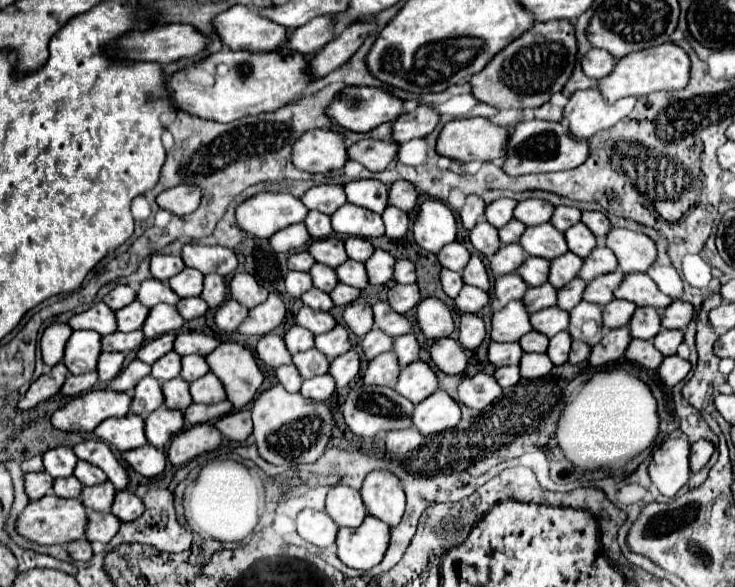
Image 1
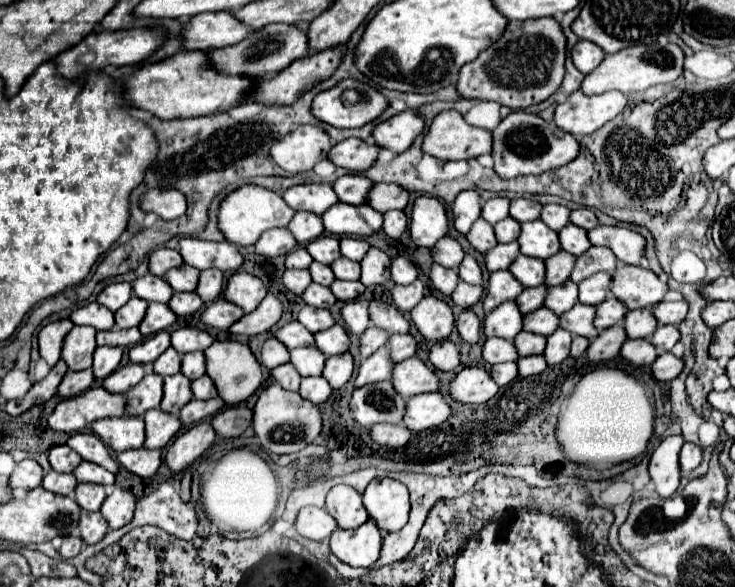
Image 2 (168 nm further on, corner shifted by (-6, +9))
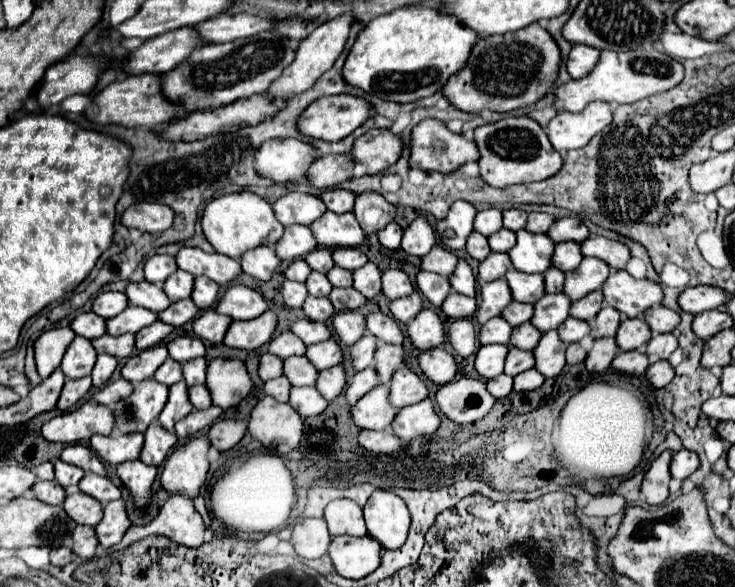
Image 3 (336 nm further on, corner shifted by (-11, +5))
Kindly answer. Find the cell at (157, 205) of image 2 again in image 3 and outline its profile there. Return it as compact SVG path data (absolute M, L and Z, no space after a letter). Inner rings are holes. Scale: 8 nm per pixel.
M139 202L129 206L123 216L121 216L121 224L125 228L137 228L141 232L163 232L167 228L171 228L173 224L173 210L165 204L151 204L151 202Z

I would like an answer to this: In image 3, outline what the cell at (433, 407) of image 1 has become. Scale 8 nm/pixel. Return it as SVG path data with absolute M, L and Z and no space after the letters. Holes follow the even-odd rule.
M429 398L399 410L391 424L393 434L399 436L399 440L403 442L411 442L417 436L433 434L437 428L439 428L439 416Z

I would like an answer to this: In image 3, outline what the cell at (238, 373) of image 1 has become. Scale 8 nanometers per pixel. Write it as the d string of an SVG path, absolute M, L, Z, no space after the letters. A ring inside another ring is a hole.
M215 358L207 368L207 388L213 404L227 410L237 406L253 388L247 368L241 360Z

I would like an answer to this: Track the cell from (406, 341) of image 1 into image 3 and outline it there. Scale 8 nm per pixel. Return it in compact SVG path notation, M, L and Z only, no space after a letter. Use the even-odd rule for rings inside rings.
M379 344L375 350L375 370L379 374L381 384L389 384L395 368L403 362L403 346Z

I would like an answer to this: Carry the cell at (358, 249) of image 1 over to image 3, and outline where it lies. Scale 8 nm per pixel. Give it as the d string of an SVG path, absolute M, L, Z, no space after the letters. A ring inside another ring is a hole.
M335 248L333 260L335 260L335 266L347 268L351 272L367 264L367 256L359 248Z

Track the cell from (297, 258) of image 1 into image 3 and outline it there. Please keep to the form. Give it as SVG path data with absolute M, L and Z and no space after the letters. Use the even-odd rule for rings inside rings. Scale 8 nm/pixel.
M293 260L289 266L287 266L287 270L285 270L285 278L287 280L295 280L295 282L305 282L307 280L307 276L309 276L309 272L311 272L311 268L307 266L307 262L305 260Z

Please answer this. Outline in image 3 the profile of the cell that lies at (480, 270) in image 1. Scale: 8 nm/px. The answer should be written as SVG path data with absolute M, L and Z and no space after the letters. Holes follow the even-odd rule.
M459 260L457 268L449 276L449 282L455 292L465 294L465 296L475 296L475 276L465 260Z

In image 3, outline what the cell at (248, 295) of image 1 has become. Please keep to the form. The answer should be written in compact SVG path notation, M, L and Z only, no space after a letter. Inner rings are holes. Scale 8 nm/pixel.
M241 284L231 286L215 306L215 312L221 312L233 320L253 320L261 316L265 310L265 298L259 292Z

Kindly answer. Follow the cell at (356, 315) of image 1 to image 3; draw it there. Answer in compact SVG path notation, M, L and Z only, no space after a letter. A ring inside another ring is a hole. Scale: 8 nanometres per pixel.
M345 310L333 316L333 332L343 346L353 346L365 334L365 316L359 310Z

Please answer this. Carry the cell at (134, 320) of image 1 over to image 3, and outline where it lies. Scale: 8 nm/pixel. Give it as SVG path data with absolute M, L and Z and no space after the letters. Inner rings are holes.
M127 306L119 316L109 318L107 324L107 334L111 336L119 336L119 334L135 334L141 328L153 324L157 320L155 312L147 312L147 308L139 308L139 306Z

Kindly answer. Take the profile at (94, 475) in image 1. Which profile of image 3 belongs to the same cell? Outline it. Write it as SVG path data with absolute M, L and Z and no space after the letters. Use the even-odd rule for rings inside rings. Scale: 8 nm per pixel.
M85 474L85 478L79 482L79 490L87 496L95 496L95 500L99 500L101 504L121 498L119 488L107 476L97 474Z

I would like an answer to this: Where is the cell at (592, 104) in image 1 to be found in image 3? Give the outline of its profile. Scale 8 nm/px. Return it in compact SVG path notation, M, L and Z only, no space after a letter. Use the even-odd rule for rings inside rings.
M591 102L581 112L559 112L547 126L551 146L557 152L583 148L597 132L611 124L611 110L607 102Z

